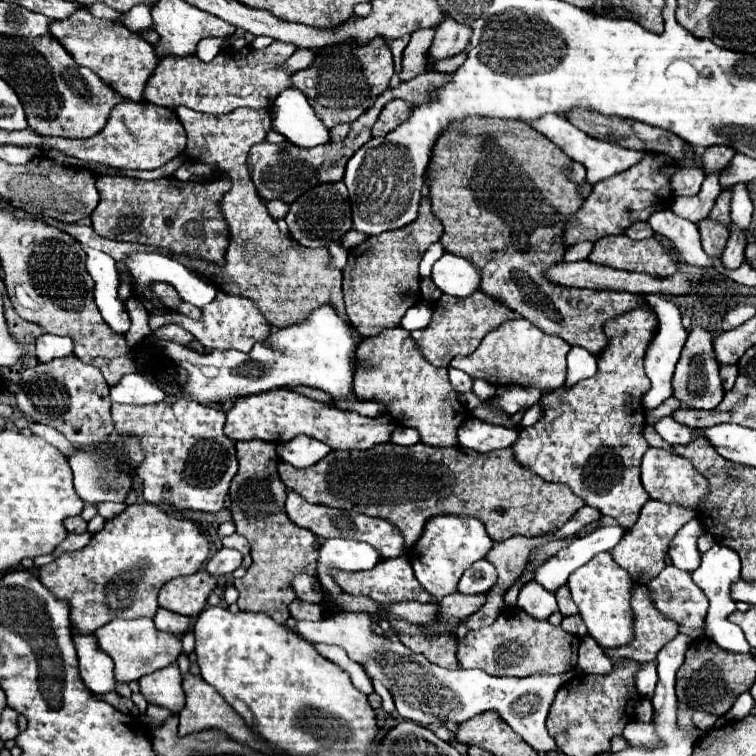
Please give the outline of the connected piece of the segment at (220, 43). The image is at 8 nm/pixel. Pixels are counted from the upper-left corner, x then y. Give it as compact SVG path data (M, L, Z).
M205 38L197 44L197 50L195 50L195 56L201 60L201 62L211 62L219 50L227 44L227 38Z

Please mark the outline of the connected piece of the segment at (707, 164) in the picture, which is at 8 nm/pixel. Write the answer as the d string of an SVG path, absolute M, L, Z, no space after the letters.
M711 146L703 152L699 162L703 164L705 174L713 174L713 172L721 172L731 162L733 156L735 156L735 150L729 146Z

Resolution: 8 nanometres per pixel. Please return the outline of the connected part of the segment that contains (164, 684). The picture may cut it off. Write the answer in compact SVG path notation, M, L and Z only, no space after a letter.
M171 664L163 670L157 670L141 678L139 690L147 698L147 702L165 706L173 714L177 714L185 704L185 694L181 690L181 672L177 664Z

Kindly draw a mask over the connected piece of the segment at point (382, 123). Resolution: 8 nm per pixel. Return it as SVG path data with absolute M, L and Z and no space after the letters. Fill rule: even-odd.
M391 100L379 114L379 118L371 130L373 136L389 134L393 128L397 128L397 124L401 124L401 122L405 122L405 118L409 118L409 110L411 110L411 106L405 100Z

